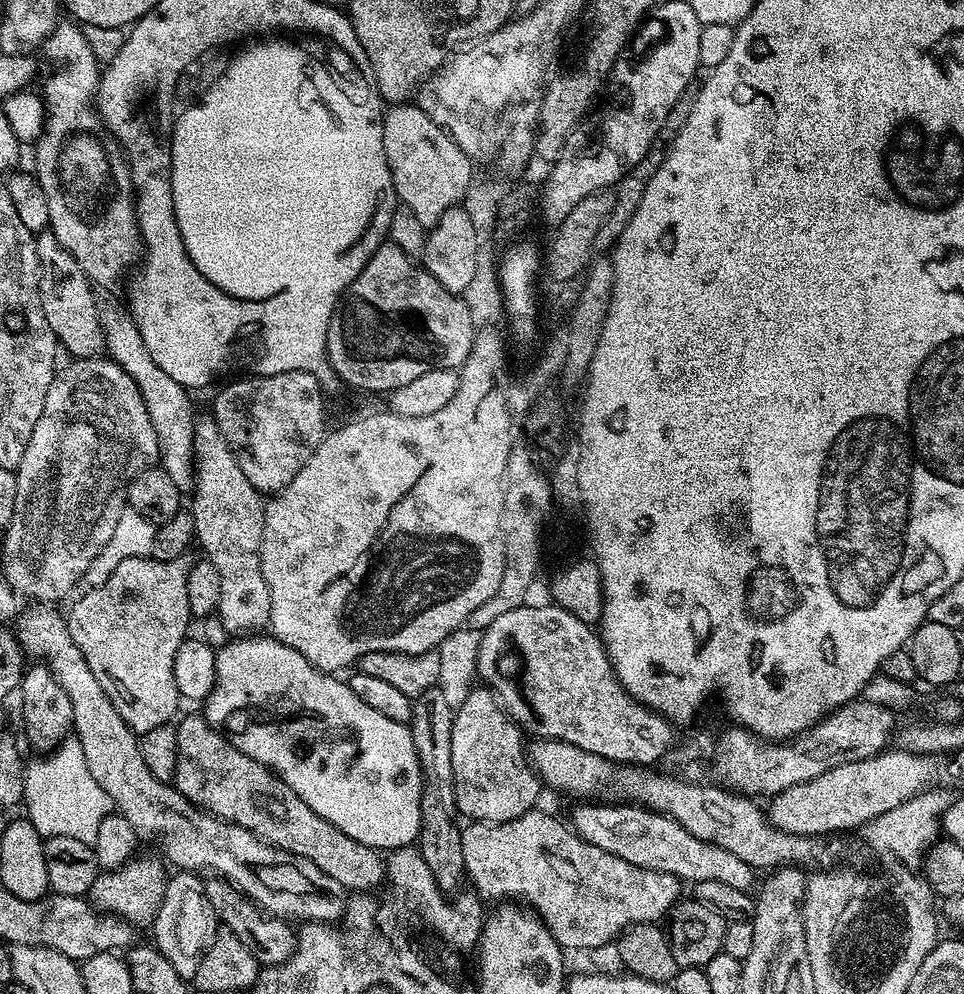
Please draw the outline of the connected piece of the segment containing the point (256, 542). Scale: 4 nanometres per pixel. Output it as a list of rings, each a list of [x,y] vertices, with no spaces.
[[[211,415],[195,417],[194,450],[196,451],[196,483],[190,493],[192,499],[190,511],[194,518],[195,543],[204,547],[203,555],[212,563],[214,570],[218,570],[218,578],[222,582],[219,618],[229,637],[239,638],[259,633],[269,627],[270,618],[270,586],[266,586],[266,578],[262,578],[260,561],[265,497],[257,488],[250,486],[250,478],[242,474],[242,466],[238,466],[226,438],[222,438],[222,430],[218,430],[216,421]]]

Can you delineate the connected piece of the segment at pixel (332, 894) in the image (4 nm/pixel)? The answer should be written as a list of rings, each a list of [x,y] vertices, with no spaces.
[[[28,606],[17,615],[14,621],[14,631],[16,640],[20,648],[24,651],[25,657],[33,661],[45,664],[54,674],[54,682],[66,690],[66,698],[70,698],[70,710],[72,711],[72,732],[74,738],[82,746],[82,754],[86,754],[86,766],[90,766],[90,778],[106,790],[111,807],[119,815],[134,826],[137,837],[141,841],[153,840],[163,850],[163,859],[169,865],[177,864],[177,869],[203,873],[203,868],[208,874],[215,874],[223,878],[249,896],[255,904],[268,913],[269,916],[279,916],[281,920],[287,922],[336,922],[345,915],[346,890],[330,874],[322,874],[318,866],[314,866],[309,860],[304,860],[300,856],[290,854],[286,850],[276,848],[268,841],[255,836],[250,830],[246,830],[237,824],[229,824],[227,820],[219,820],[211,812],[206,812],[202,808],[188,801],[182,793],[171,783],[156,780],[154,774],[150,774],[150,766],[146,766],[146,758],[142,758],[140,741],[137,733],[133,732],[131,726],[118,714],[114,702],[106,698],[106,690],[94,678],[94,670],[90,670],[90,662],[78,650],[74,638],[68,629],[68,621],[63,615],[56,613],[57,609],[52,606]]]

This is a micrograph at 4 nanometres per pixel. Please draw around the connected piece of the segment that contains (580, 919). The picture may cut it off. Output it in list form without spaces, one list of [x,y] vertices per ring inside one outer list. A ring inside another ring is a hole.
[[[533,810],[522,814],[513,820],[507,820],[501,824],[481,824],[479,822],[468,822],[463,825],[460,837],[462,838],[462,858],[464,859],[464,875],[467,883],[472,883],[476,896],[481,901],[488,902],[516,902],[519,896],[525,896],[529,900],[531,911],[535,912],[540,918],[540,923],[548,929],[552,937],[556,939],[556,943],[561,949],[568,948],[584,948],[591,950],[598,946],[605,946],[606,943],[613,942],[629,925],[634,924],[655,924],[663,921],[668,913],[672,911],[673,904],[681,899],[682,881],[680,878],[670,873],[655,872],[652,869],[643,869],[642,866],[632,865],[625,858],[616,857],[614,854],[606,853],[600,850],[598,846],[592,846],[589,842],[584,841],[574,833],[567,823],[564,824],[560,820],[555,820],[548,812],[540,812],[541,810]]]

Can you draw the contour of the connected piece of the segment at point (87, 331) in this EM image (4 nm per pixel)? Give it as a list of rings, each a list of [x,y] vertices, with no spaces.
[[[45,230],[36,236],[36,253],[40,267],[40,301],[42,314],[50,322],[50,330],[56,336],[56,343],[69,352],[69,357],[78,360],[91,360],[105,351],[104,331],[100,321],[101,305],[96,304],[97,293],[87,274],[78,266],[74,254],[58,242],[58,238]]]

